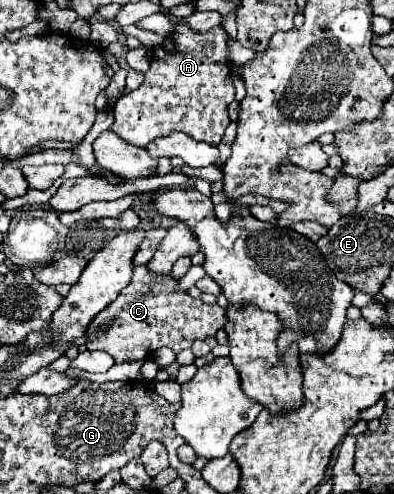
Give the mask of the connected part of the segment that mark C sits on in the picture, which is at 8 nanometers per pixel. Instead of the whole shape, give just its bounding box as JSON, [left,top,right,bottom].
[86,265,224,363]

